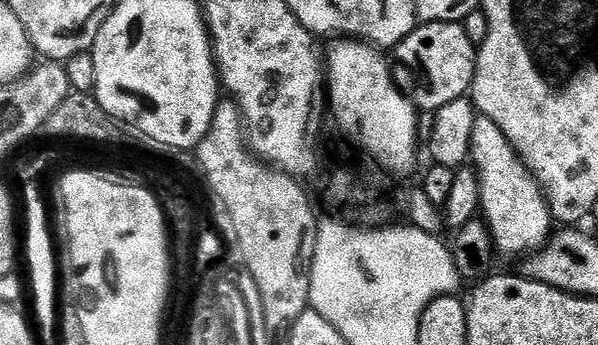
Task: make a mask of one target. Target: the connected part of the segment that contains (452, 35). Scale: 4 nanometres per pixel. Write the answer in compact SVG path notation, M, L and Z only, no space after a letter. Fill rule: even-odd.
M430 21L428 25L419 25L394 46L393 53L405 68L411 69L409 73L412 78L421 77L413 79L413 101L420 110L434 111L457 97L467 97L470 94L475 78L477 47L469 35L465 35L460 22ZM423 77L429 81L429 87Z

